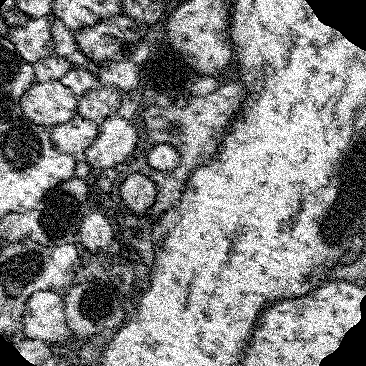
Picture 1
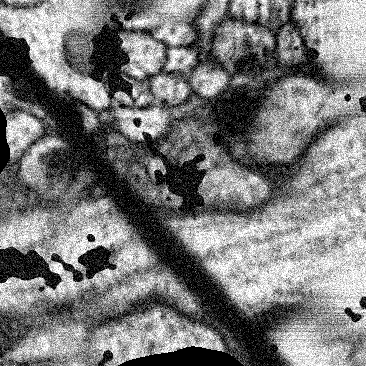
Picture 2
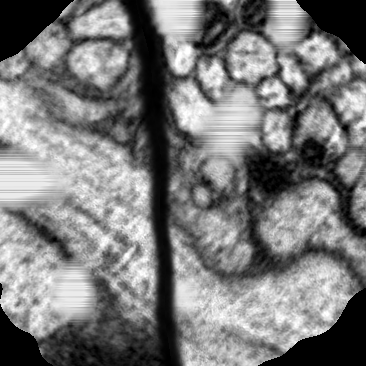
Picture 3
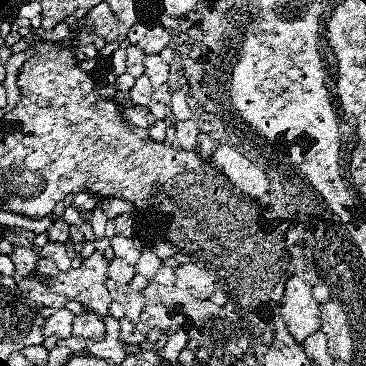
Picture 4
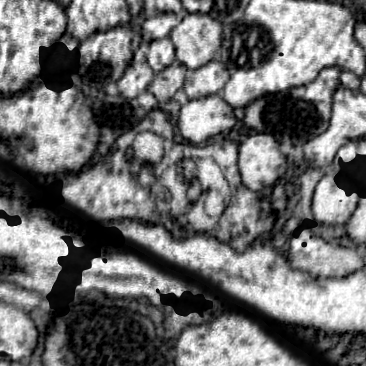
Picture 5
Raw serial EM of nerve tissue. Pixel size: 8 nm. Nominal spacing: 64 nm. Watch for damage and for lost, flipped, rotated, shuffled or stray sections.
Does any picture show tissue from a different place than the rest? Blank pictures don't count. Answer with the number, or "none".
4

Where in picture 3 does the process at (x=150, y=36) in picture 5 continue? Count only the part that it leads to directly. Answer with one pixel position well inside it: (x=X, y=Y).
(x=292, y=75)

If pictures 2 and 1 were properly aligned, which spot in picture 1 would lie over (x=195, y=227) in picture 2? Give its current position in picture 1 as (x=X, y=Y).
(x=232, y=156)

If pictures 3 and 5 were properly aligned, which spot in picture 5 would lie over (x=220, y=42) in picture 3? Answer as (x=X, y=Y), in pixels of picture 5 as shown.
(x=226, y=49)

